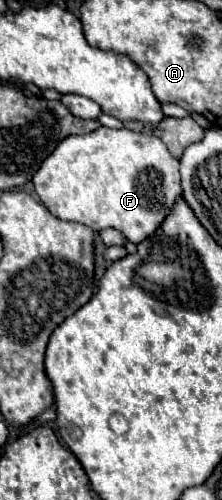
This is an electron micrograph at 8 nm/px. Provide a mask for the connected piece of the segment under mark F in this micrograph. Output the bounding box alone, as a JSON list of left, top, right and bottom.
[32,126,182,244]

